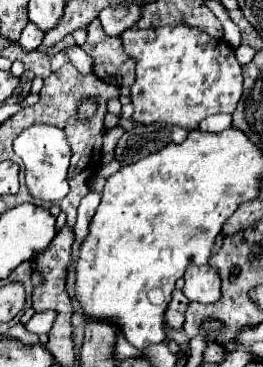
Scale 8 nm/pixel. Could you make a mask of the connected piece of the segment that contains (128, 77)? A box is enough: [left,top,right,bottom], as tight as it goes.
[81,20,135,86]

